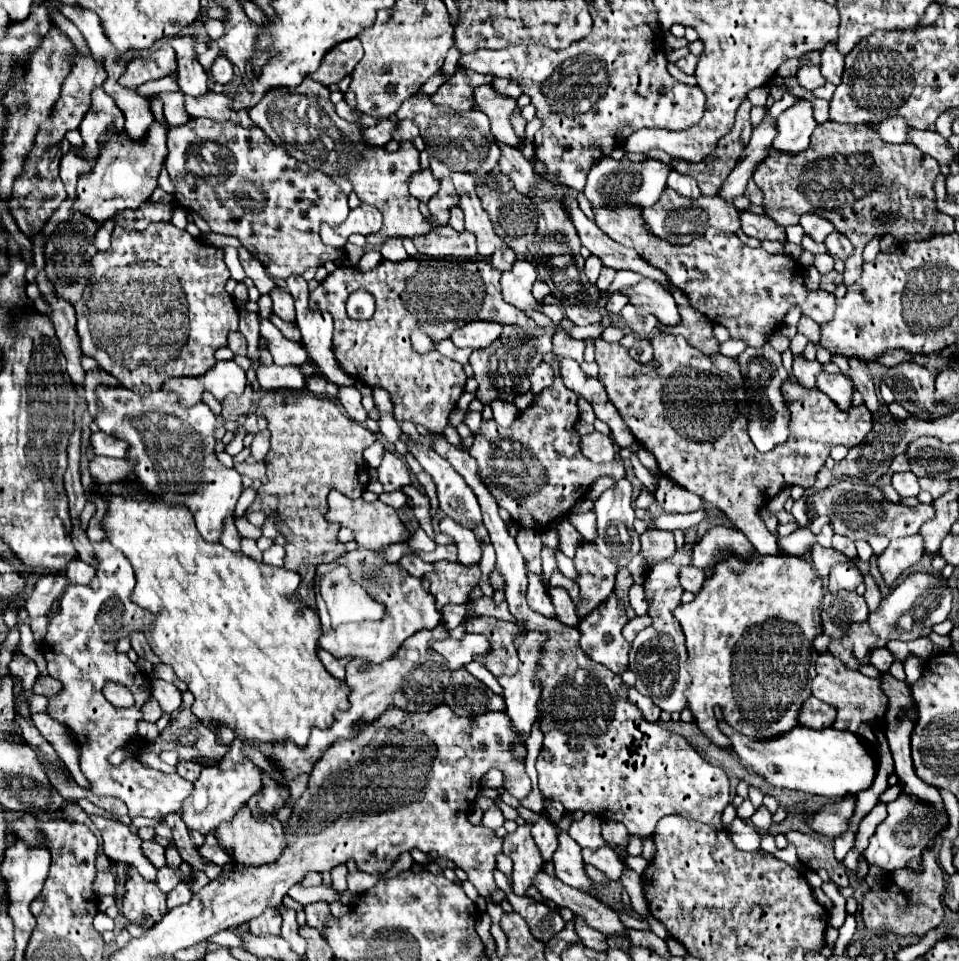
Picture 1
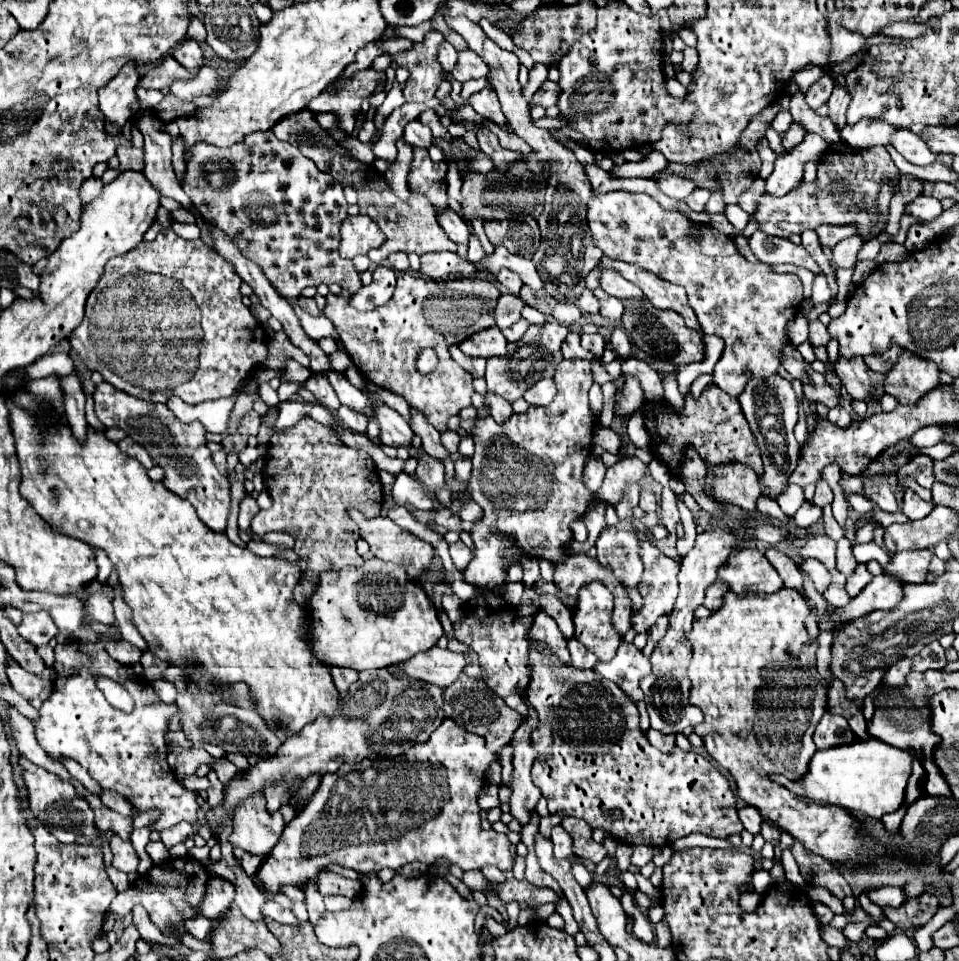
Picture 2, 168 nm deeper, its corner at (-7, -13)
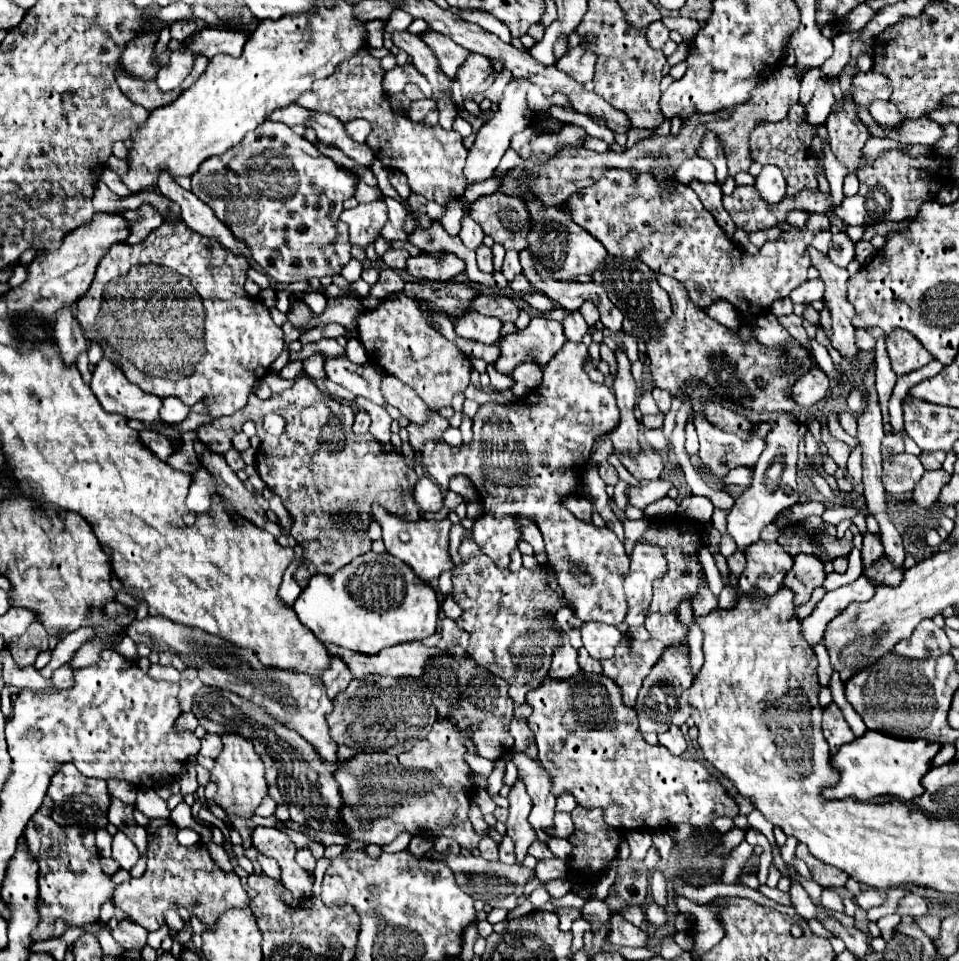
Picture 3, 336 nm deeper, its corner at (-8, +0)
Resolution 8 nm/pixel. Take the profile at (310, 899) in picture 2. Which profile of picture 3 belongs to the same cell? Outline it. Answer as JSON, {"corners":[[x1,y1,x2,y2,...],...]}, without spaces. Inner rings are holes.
{"corners":[[306,847,306,849,298,849,296,861,298,861,298,865,302,865,302,867,308,869,308,871,312,871,312,869,316,867,316,859,312,857,312,851,310,851,308,847]]}

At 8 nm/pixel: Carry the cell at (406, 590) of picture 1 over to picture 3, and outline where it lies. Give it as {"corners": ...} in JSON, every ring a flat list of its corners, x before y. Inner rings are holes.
{"corners":[[366,553,344,565,334,575,314,575,292,605,300,623,320,641,376,655,386,647,422,641,436,633,438,599,434,589,390,553]]}

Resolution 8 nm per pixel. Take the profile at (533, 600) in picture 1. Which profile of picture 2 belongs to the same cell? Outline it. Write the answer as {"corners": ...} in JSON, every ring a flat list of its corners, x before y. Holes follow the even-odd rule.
{"corners":[[539,610,535,614,535,618,533,618,531,636,535,640,547,642,549,650,553,654,557,654,563,664,571,664,569,650,567,650,567,642,565,642,565,638,561,638,561,630,557,630,557,622,553,622,553,618,549,618,549,614,545,614,543,610]]}

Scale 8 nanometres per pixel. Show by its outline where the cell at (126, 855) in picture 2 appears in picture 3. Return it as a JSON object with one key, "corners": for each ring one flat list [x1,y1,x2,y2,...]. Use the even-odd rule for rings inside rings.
{"corners":[[118,831,114,835,112,859,118,863,120,869,126,869,126,871,130,871,138,863,138,859,140,859,140,853,138,853,136,845,122,831]]}

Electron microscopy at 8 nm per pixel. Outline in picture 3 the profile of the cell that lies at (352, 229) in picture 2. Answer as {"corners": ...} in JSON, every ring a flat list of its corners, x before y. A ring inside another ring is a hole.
{"corners":[[372,201,366,205,356,205,354,209,346,209,340,219,350,229,350,243,366,247,370,241,374,241,382,227,388,221,386,215,386,203,384,201]]}

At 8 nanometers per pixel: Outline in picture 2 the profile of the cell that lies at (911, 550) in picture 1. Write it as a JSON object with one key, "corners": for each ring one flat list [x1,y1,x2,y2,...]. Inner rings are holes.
{"corners":[[889,574,875,576,869,586,861,590,845,608,827,608,827,618,819,624,821,630,833,630,839,624,849,622,851,618,861,618,873,610,891,610,903,598,903,586,897,578,889,578]]}

